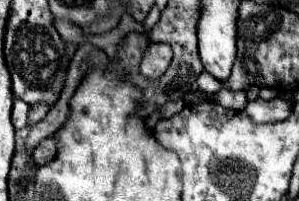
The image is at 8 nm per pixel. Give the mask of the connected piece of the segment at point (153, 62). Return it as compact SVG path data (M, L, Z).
M149 44L149 48L143 54L139 72L149 80L159 80L165 74L171 58L173 58L171 46L167 46L167 44Z

